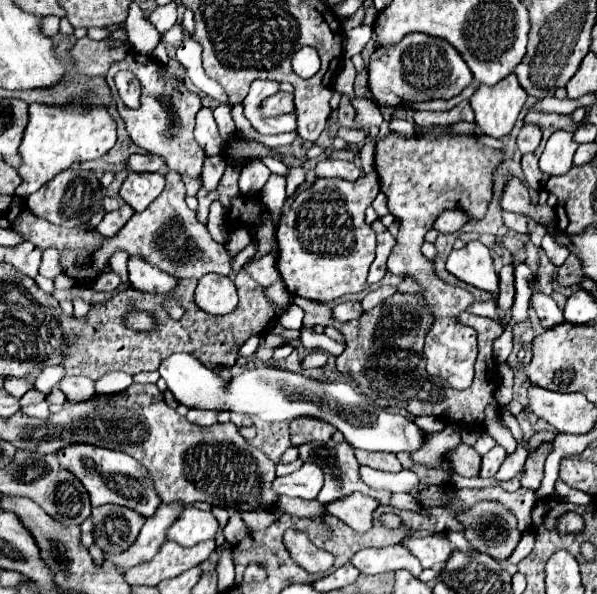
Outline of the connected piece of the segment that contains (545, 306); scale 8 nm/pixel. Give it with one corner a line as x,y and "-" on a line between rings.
536,279
532,280
532,291
531,305
532,307
535,307
536,312
539,312
539,315
541,315
544,327
550,329
555,325
563,323
563,310
557,306
555,301
550,296
537,290

